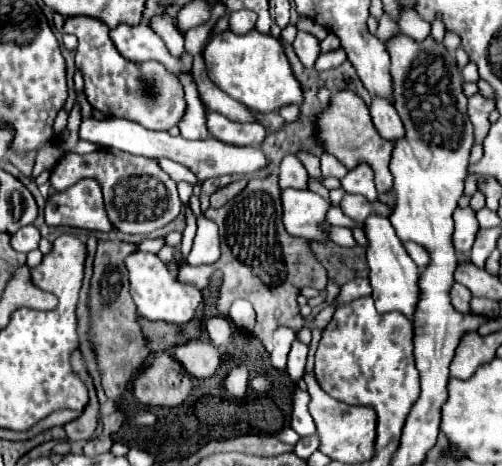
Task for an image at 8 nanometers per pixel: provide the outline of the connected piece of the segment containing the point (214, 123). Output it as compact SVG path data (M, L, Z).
M207 112L206 119L209 134L225 144L259 146L267 134L259 122L233 122L217 112Z

